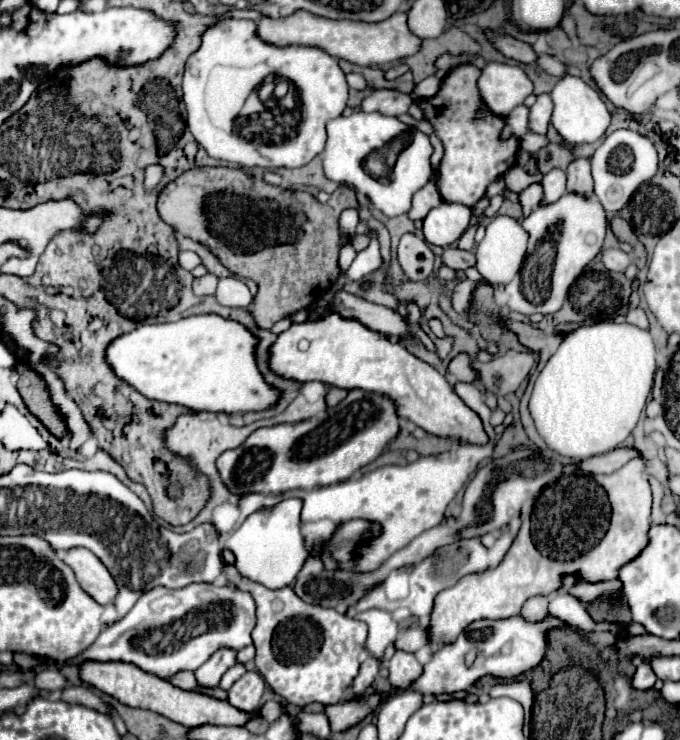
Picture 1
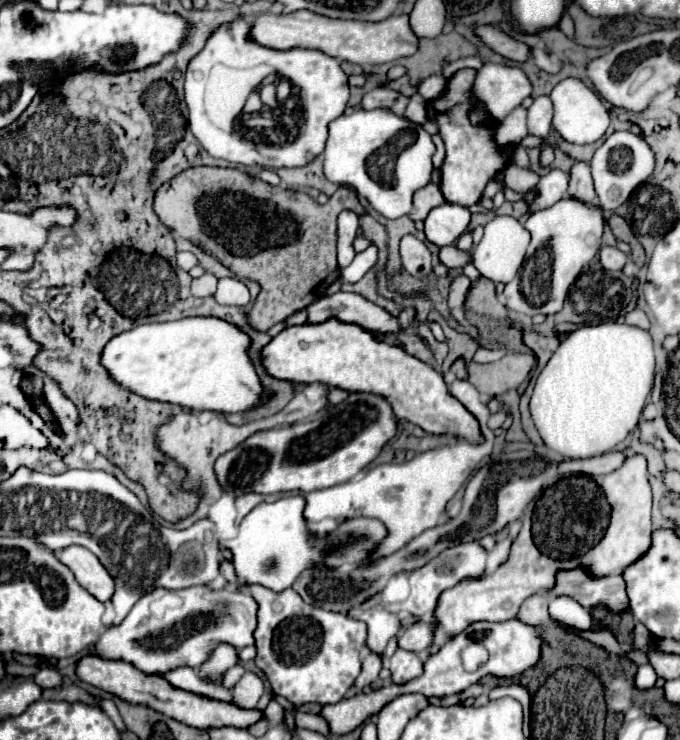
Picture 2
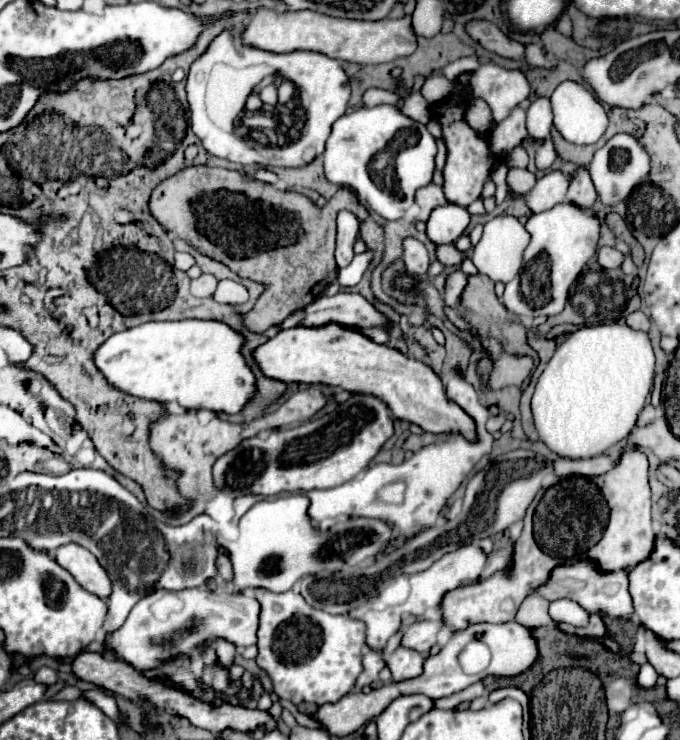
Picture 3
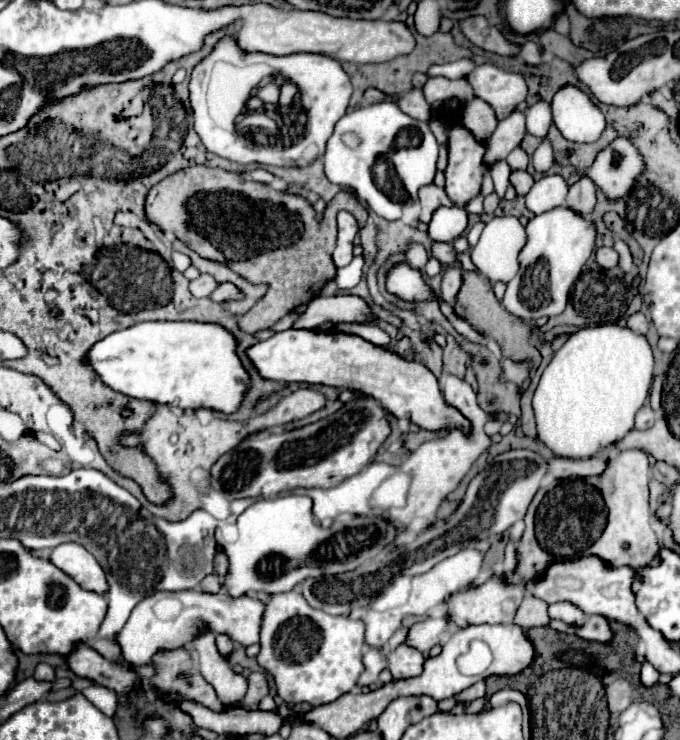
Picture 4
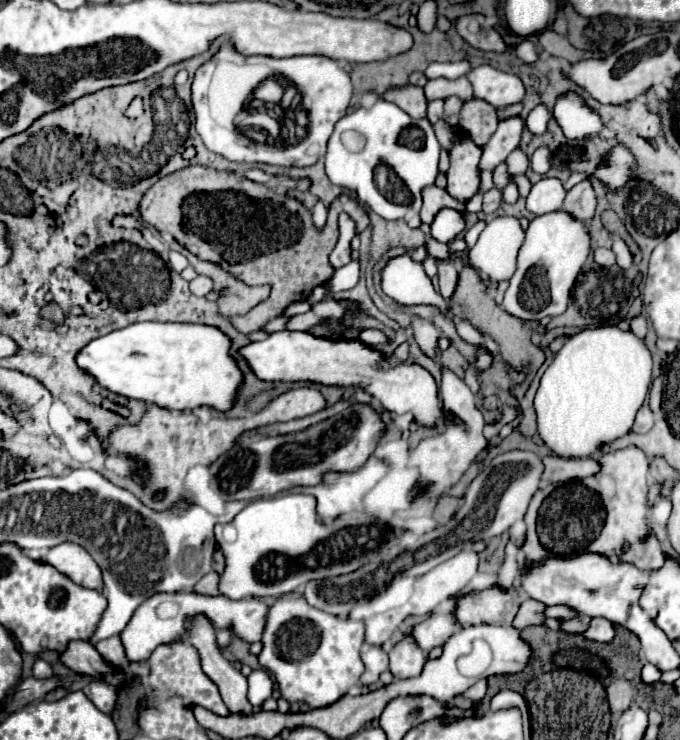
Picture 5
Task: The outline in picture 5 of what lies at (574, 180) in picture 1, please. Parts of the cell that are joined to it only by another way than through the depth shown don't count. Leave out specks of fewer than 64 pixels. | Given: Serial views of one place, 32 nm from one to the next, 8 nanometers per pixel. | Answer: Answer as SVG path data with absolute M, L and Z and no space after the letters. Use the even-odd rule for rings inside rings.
M588 180L576 184L564 198L562 210L580 222L590 222L596 208L596 196Z

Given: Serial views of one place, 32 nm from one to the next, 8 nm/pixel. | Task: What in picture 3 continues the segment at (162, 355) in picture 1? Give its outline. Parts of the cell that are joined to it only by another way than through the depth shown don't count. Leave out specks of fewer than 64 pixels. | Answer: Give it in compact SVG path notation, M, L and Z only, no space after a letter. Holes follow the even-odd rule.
M178 320L178 322L146 322L122 332L112 334L94 352L94 364L106 382L130 396L154 400L160 404L178 402L186 410L214 410L236 414L254 396L256 384L250 368L246 366L240 348L244 338L230 326L216 320Z

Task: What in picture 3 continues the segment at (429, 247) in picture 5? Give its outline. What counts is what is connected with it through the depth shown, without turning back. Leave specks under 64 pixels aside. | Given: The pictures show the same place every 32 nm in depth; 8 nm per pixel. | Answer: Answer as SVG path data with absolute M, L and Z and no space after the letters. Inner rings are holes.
M440 244L436 246L436 258L444 264L444 266L460 266L464 252L456 250L454 244Z

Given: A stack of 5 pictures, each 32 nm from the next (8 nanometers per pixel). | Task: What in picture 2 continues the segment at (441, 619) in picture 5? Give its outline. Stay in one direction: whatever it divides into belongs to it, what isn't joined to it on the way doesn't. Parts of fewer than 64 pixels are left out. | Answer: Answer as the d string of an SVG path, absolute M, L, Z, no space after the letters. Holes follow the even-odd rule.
M416 622L400 634L398 646L404 650L422 652L422 650L432 646L434 632L436 632L436 622Z

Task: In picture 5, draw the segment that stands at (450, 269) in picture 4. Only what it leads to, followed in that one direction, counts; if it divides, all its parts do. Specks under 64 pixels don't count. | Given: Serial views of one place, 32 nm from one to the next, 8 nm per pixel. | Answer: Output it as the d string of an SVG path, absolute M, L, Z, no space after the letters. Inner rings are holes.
M436 260L438 264L438 280L440 280L440 294L444 300L452 298L452 292L456 288L456 268L450 260Z

